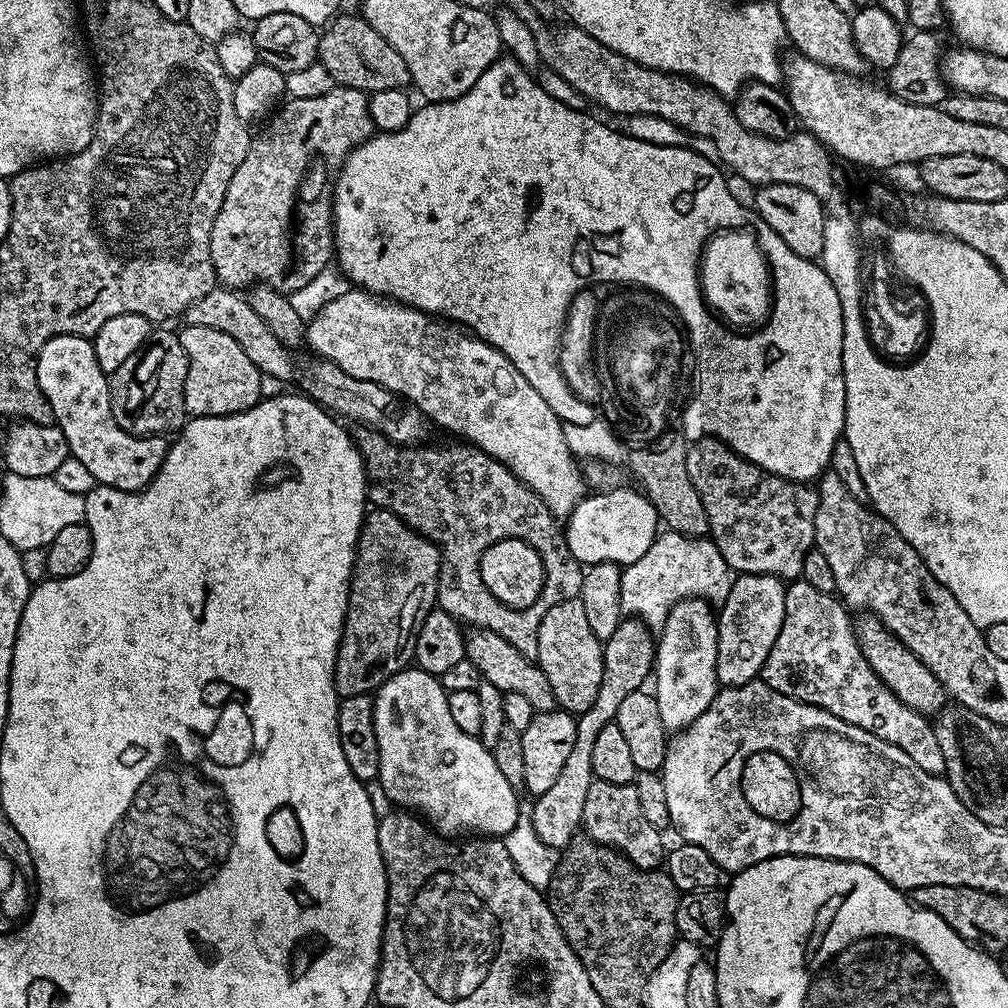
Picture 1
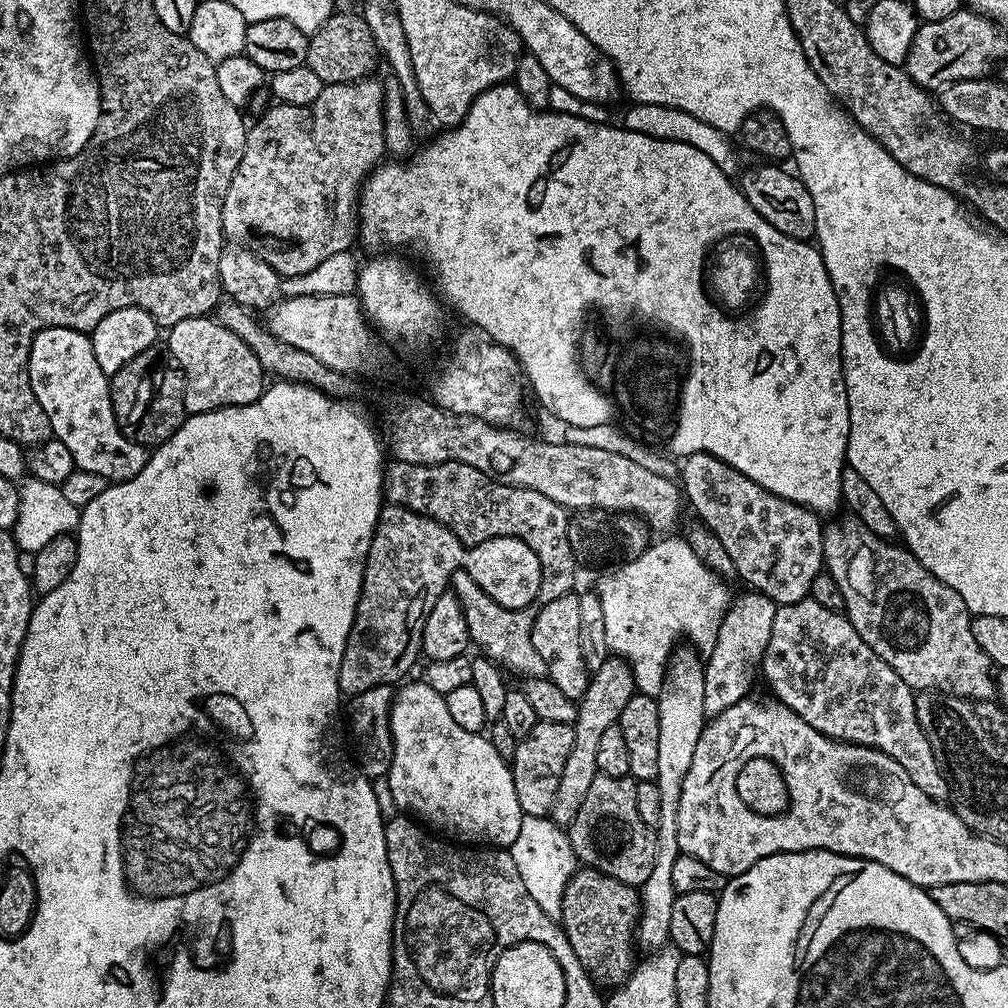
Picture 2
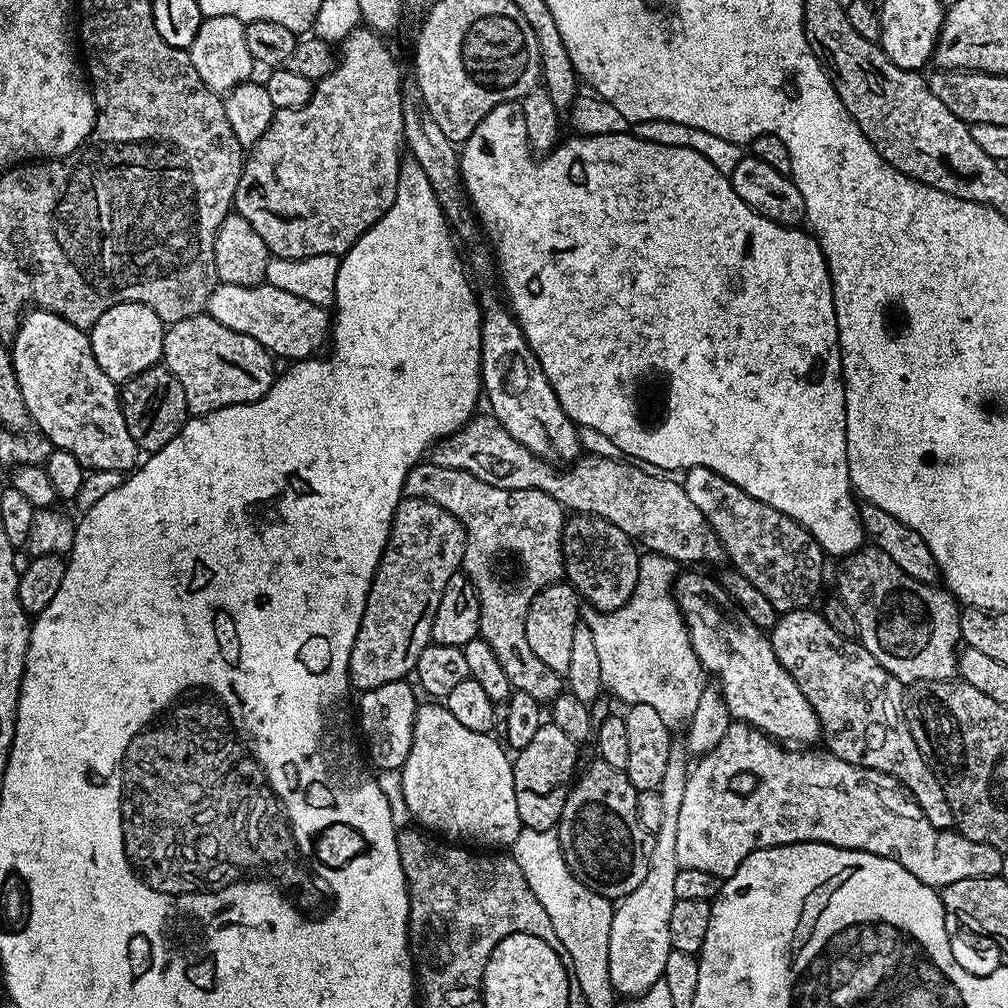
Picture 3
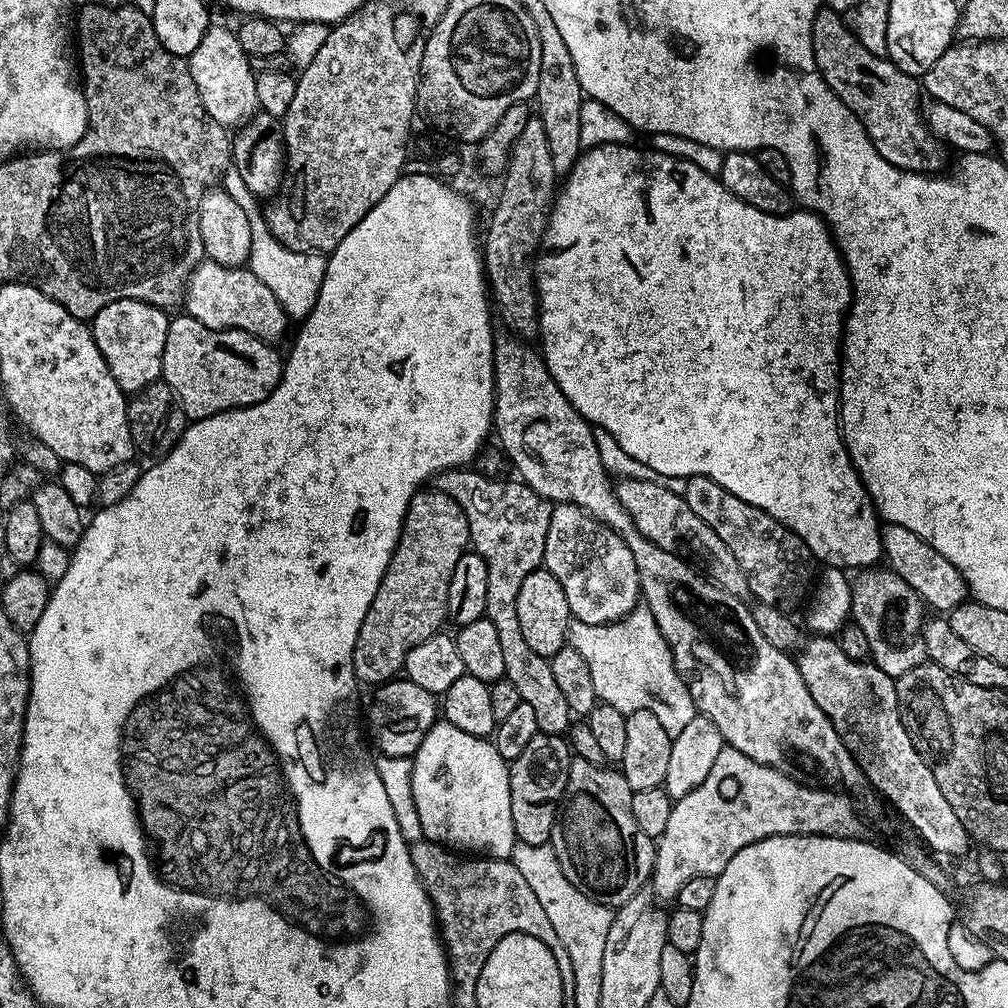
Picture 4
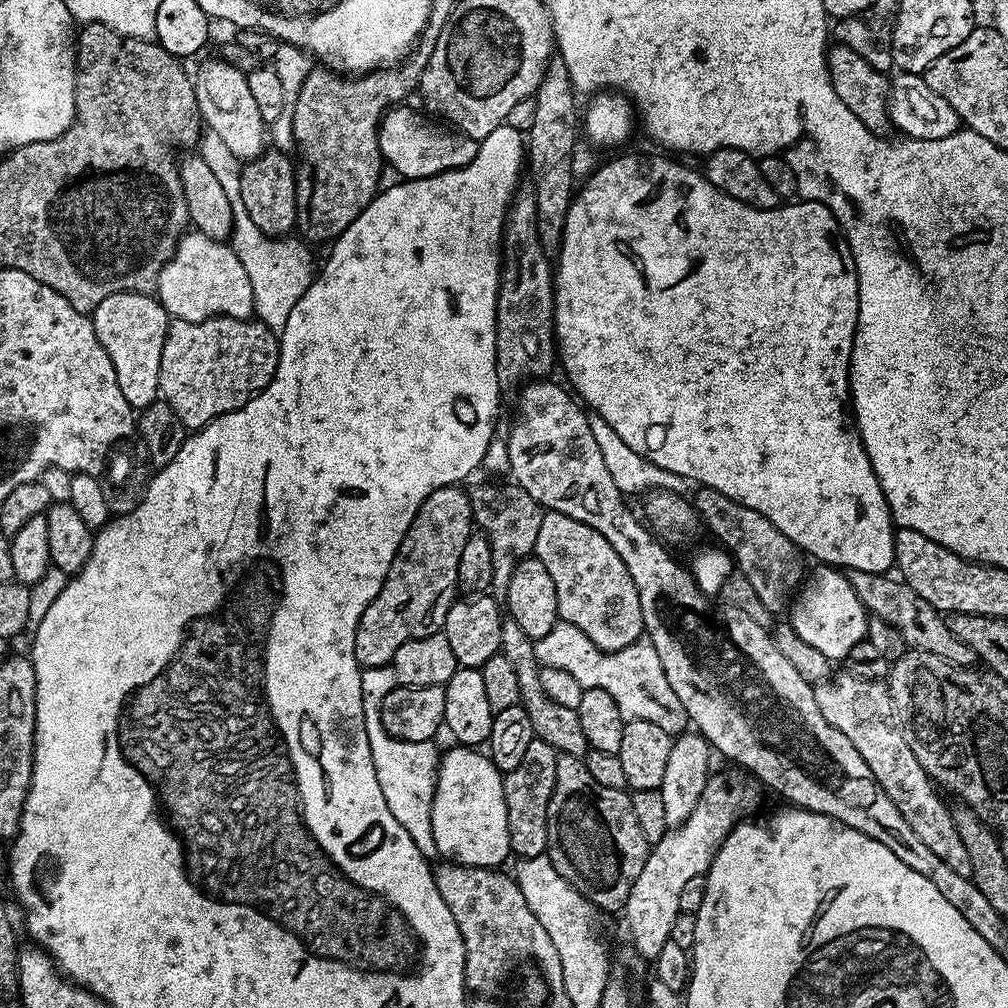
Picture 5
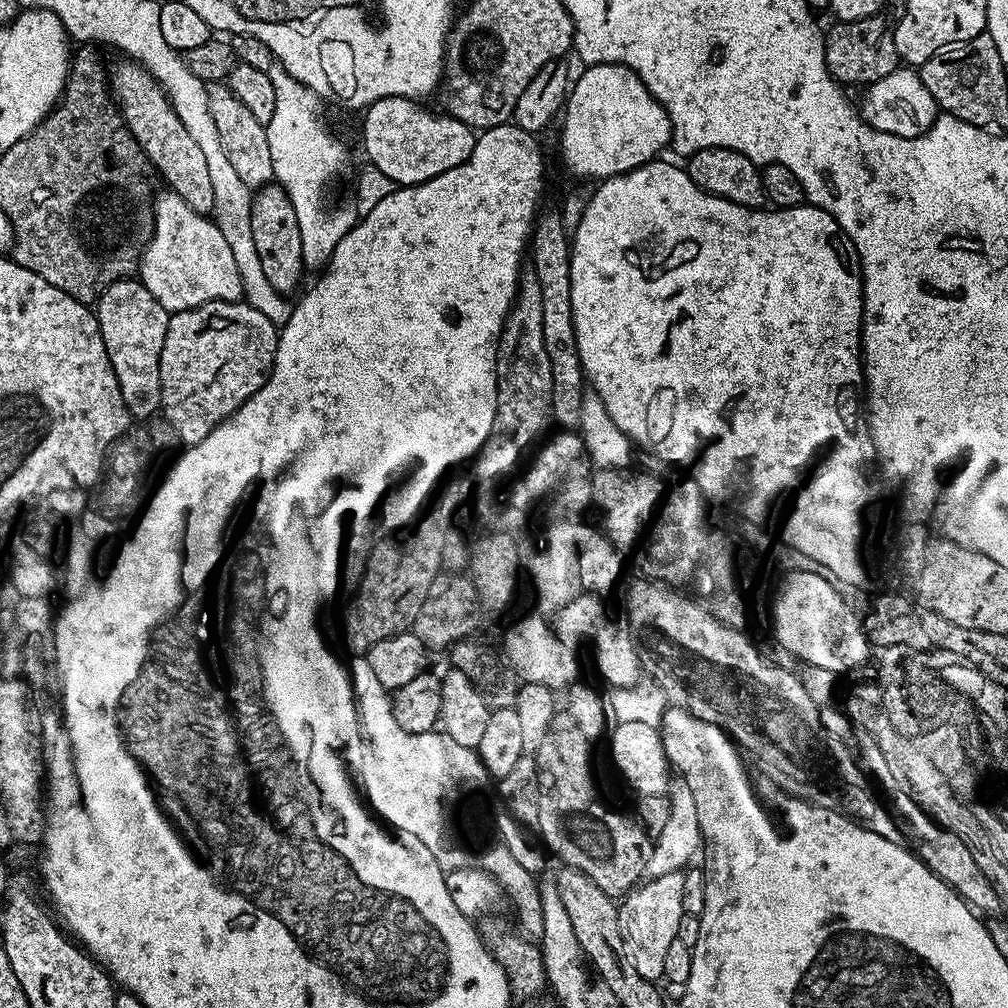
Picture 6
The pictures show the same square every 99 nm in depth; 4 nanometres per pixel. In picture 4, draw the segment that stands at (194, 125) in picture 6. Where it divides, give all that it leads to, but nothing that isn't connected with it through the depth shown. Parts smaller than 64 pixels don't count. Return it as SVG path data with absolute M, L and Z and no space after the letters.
M229 166L222 174L222 188L228 192L230 198L238 202L243 210L246 210L246 217L250 220L250 231L253 234L253 241L250 244L250 254L246 265L248 271L255 274L258 282L278 298L278 302L284 308L293 321L303 321L318 294L322 290L322 278L326 274L327 259L319 252L292 252L268 228L268 221L262 208L259 208L257 197L253 196L250 190L246 190L246 182L242 182L242 174L238 174L235 166Z

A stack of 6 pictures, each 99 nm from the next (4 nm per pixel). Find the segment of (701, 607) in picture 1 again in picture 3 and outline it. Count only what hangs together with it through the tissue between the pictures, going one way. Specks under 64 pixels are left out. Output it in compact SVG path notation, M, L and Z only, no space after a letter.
M680 746L673 747L670 760L666 762L666 774L662 777L659 786L660 797L662 798L662 826L652 837L652 853L650 854L650 866L646 870L646 878L638 885L629 896L624 897L615 905L612 913L612 925L610 926L610 982L614 990L621 997L631 998L641 996L650 986L664 979L666 970L666 958L674 951L670 942L670 913L674 911L674 878L680 873L678 862L678 810L682 810L682 798L686 795L686 782L690 771L690 760L685 749Z

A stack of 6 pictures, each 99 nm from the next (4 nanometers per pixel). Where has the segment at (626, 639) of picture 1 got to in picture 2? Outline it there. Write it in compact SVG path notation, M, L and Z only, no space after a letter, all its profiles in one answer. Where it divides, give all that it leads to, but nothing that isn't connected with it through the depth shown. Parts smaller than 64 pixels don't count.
M609 655L608 660L589 675L586 694L582 694L577 703L576 720L572 723L574 746L566 757L566 770L562 770L562 782L558 782L558 790L554 794L550 819L555 824L567 826L574 822L574 817L586 798L586 790L590 790L590 782L594 782L598 775L598 745L602 742L602 734L605 730L610 730L610 726L619 724L622 710L626 710L626 702L630 702L634 695L637 695L634 674L628 661L618 656Z

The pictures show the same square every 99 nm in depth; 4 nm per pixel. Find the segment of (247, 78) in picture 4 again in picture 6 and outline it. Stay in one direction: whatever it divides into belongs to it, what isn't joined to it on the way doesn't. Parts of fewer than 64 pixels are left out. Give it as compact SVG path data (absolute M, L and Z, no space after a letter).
M209 83L208 90L208 113L214 118L214 126L217 127L218 138L221 139L222 150L226 153L229 163L237 171L238 178L245 182L248 188L258 190L271 183L274 178L273 162L270 155L268 134L264 124L234 98L227 83Z

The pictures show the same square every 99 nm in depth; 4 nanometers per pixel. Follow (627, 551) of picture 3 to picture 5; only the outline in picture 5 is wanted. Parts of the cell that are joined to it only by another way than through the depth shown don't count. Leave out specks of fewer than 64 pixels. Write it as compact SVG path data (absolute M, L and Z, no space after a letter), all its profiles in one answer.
M545 511L534 556L546 566L550 578L554 578L558 617L563 623L578 626L595 647L609 652L641 639L644 619L634 578L630 578L630 570L626 570L626 562L618 558L618 550L614 550L598 530L569 516Z

